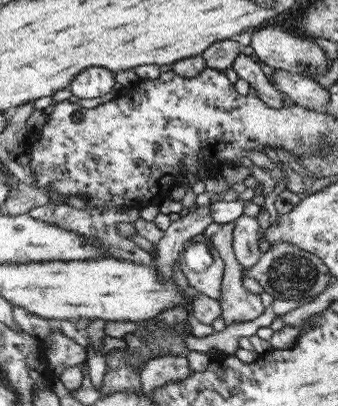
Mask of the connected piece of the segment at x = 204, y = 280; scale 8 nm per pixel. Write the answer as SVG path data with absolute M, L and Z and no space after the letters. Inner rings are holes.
M211 249L212 263L197 272L189 269L185 264L180 263L182 274L187 284L198 293L202 293L213 300L220 299L221 278L223 273L223 260L215 249Z

